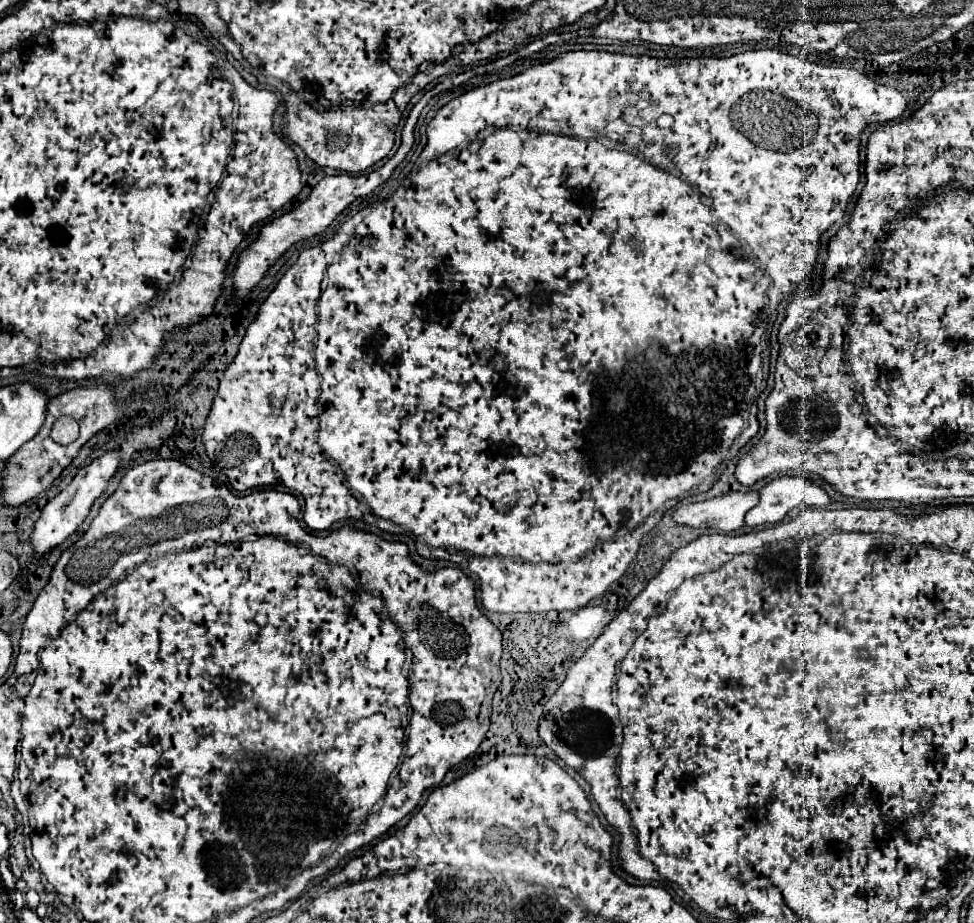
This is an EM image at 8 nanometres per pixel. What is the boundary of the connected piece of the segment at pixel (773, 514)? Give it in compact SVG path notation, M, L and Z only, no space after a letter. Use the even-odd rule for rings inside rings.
M798 475L778 477L760 489L758 505L754 505L746 513L744 523L748 527L778 523L788 515L788 511L792 511L798 505L828 507L830 503L832 499L820 485Z

